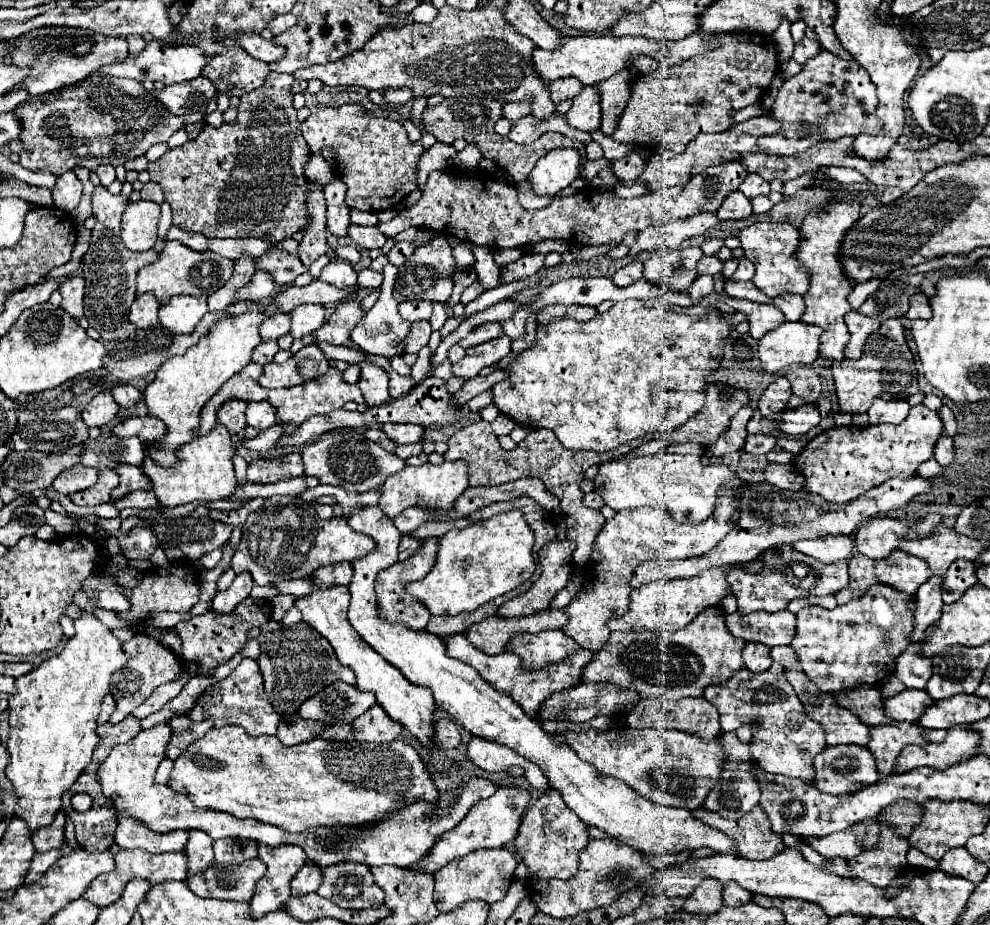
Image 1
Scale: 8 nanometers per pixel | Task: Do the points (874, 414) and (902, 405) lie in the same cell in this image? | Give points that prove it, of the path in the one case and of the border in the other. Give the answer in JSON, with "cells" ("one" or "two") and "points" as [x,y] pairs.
{"cells":"one","points":[[874,413]]}

